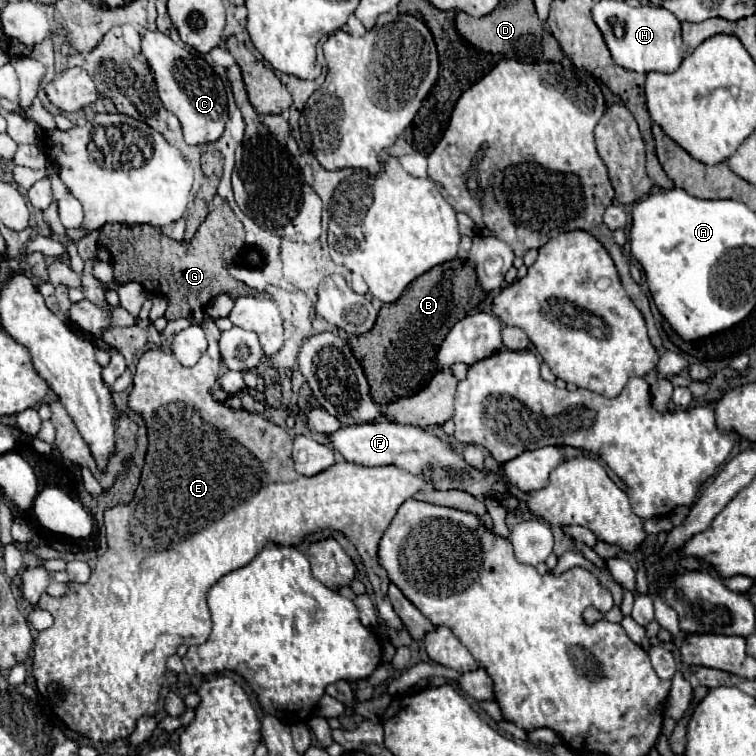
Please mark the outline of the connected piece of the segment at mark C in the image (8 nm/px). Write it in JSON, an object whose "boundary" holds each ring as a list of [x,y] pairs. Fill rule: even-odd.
{"boundary":[[[149,29],[141,35],[141,53],[149,63],[161,103],[181,123],[185,143],[201,145],[217,141],[227,121],[227,93],[221,77],[203,59],[203,55],[191,51],[185,45],[175,43],[169,35],[161,31],[149,31]]]}

